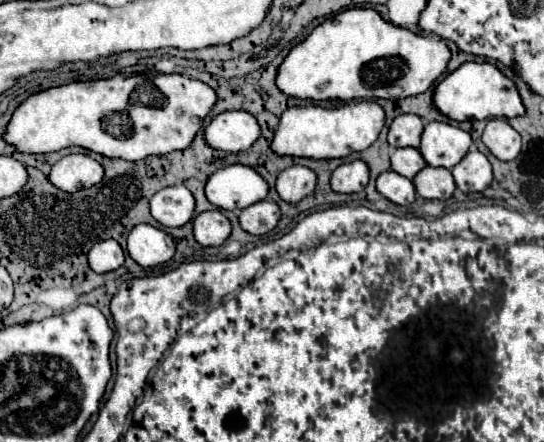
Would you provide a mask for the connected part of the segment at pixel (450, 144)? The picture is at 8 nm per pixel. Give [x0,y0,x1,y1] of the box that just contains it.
[421,121,471,169]

